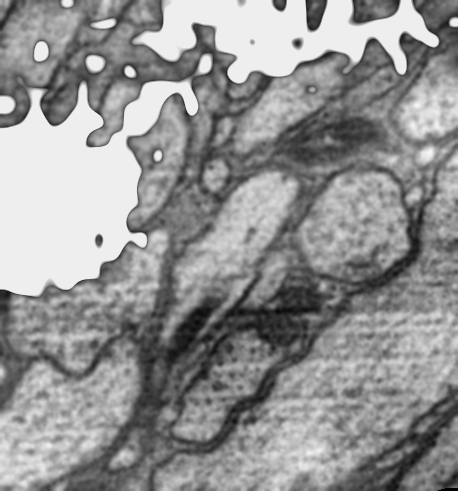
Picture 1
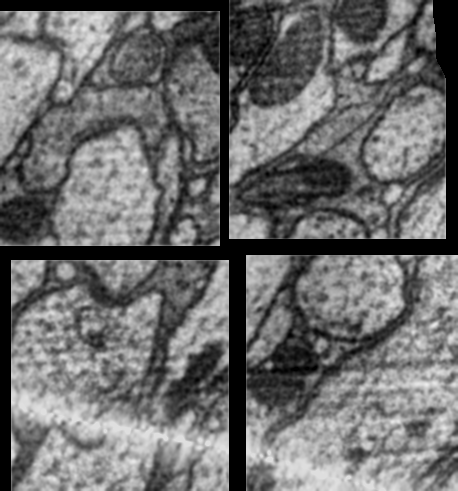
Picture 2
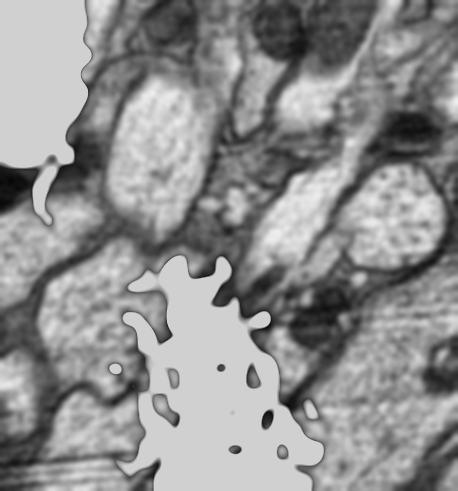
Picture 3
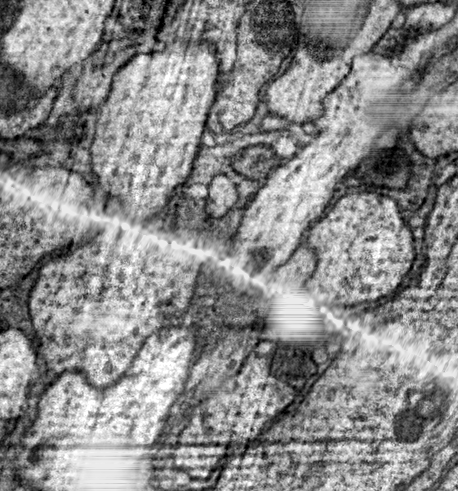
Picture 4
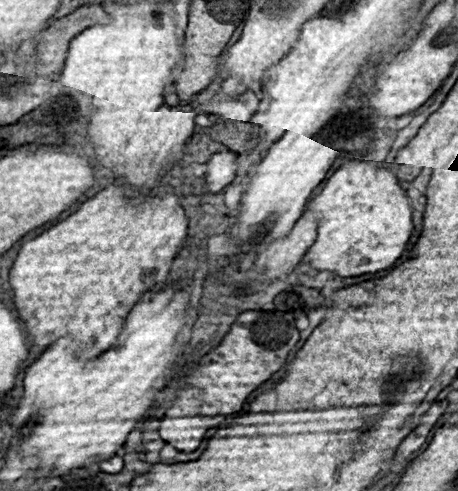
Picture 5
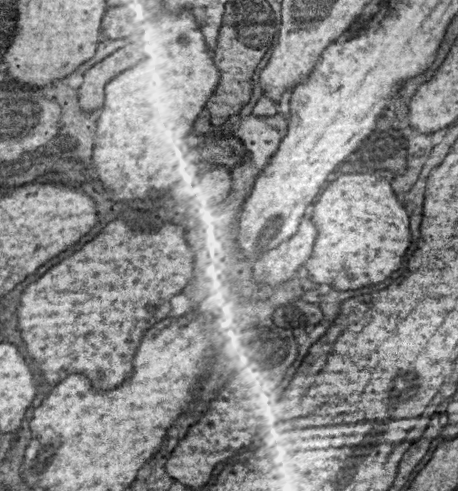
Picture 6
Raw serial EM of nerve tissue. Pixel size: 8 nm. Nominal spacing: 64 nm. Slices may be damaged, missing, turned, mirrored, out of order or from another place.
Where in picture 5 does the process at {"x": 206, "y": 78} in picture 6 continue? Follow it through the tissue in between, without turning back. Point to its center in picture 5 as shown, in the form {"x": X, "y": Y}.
{"x": 115, "y": 77}

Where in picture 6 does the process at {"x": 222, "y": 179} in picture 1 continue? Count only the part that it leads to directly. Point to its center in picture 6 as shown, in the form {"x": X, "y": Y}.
{"x": 215, "y": 187}

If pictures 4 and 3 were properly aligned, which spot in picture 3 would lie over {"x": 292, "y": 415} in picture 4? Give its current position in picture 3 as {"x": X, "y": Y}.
{"x": 322, "y": 380}

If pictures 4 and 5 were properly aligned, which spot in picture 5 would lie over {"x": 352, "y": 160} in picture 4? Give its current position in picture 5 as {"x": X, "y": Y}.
{"x": 307, "y": 126}

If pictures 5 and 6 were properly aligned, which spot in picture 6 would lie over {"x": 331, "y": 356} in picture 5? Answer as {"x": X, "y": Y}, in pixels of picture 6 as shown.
{"x": 330, "y": 371}

